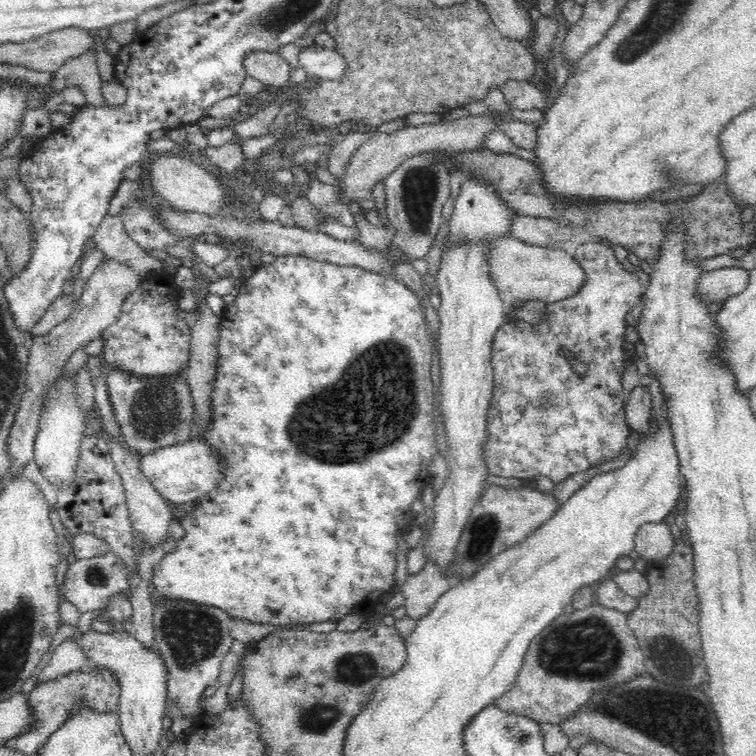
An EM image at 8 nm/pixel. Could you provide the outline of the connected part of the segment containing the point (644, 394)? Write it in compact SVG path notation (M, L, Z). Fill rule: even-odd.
M642 384L632 390L625 404L625 414L629 428L640 434L646 434L651 422L652 396L648 387Z

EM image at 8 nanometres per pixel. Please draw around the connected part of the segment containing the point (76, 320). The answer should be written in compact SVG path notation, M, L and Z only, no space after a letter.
M105 257L84 285L81 298L71 316L62 324L52 328L48 334L33 337L28 366L26 366L26 390L19 403L16 420L6 440L6 454L12 461L10 464L12 473L19 475L30 460L34 459L35 440L40 430L38 423L40 423L44 404L46 404L45 396L49 391L49 386L55 381L63 366L68 362L68 358L77 348L98 338L106 328L110 328L116 322L124 300L138 288L141 280L139 274L127 264Z

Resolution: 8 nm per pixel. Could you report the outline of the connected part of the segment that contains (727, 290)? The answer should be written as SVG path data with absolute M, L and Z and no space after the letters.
M725 267L706 271L696 284L696 295L708 304L718 302L744 292L748 280L750 271L743 268Z

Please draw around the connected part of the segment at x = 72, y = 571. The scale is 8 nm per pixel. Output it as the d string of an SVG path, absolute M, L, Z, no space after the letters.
M110 551L100 557L94 557L84 561L75 561L68 566L65 574L65 583L63 584L63 594L68 602L74 604L77 610L90 612L92 610L105 609L108 600L128 589L128 573L122 557Z

